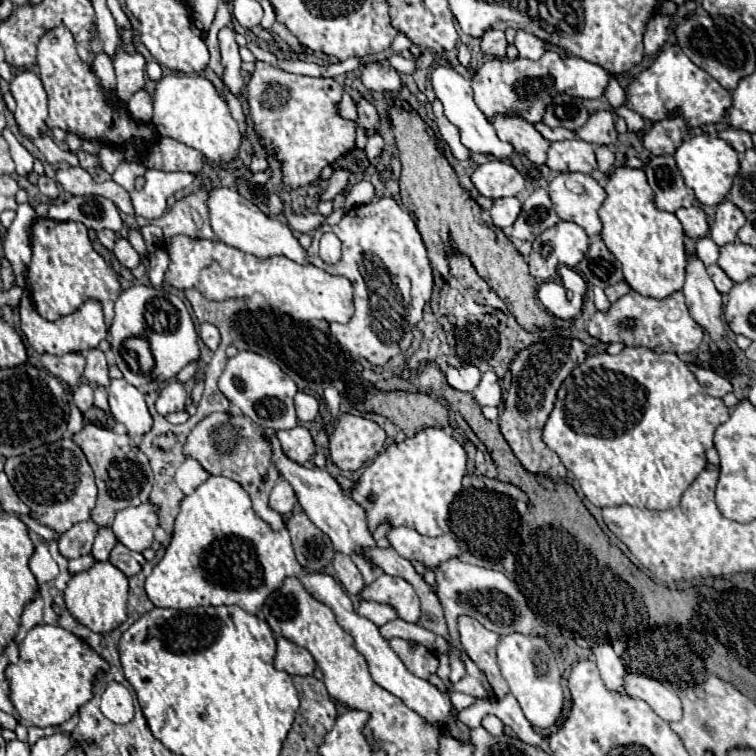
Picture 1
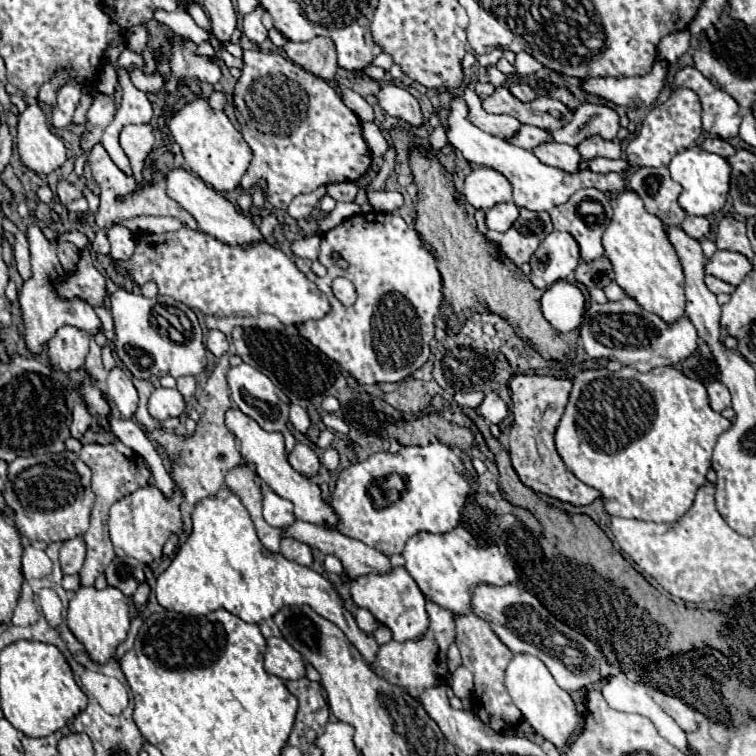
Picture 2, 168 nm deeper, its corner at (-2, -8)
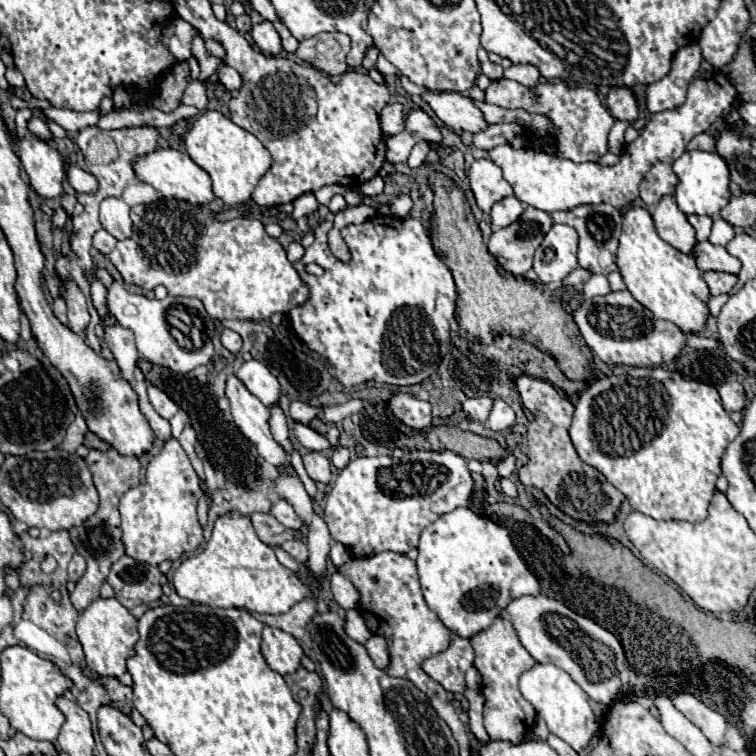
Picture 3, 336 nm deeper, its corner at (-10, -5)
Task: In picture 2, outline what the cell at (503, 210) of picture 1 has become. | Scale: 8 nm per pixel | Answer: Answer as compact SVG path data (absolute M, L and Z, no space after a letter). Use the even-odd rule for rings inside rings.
M505 202L505 204L497 204L493 208L489 208L485 212L485 222L489 230L495 232L507 232L507 228L511 228L511 224L517 220L519 216L519 208L513 202Z

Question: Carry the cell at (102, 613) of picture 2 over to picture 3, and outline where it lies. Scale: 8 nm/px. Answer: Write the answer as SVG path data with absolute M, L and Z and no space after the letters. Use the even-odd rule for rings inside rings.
M113 597L113 599L95 599L77 621L77 637L85 651L87 667L99 677L121 677L125 669L125 661L135 655L135 643L139 641L137 619Z

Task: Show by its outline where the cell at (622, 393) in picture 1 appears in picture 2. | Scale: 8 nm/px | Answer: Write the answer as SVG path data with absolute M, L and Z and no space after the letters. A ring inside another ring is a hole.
M623 366L619 372L611 372L607 368L599 368L599 370L583 370L573 378L573 390L565 408L565 414L557 426L555 432L555 446L557 452L563 460L563 464L567 466L569 472L573 472L581 482L585 482L587 486L595 488L601 492L601 500L603 500L603 508L609 516L621 516L621 518L635 518L635 520L649 520L649 522L675 522L679 520L693 504L695 500L695 492L699 486L703 486L707 482L705 474L711 466L711 452L715 446L715 440L721 432L725 432L731 426L731 422L727 418L723 418L719 412L713 412L709 408L709 400L707 400L707 390L701 382L687 378L681 370L673 368L673 366L661 366L655 368L647 374L637 372L631 366Z

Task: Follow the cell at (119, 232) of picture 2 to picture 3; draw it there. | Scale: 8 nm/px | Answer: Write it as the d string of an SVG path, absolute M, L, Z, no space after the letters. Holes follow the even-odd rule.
M107 197L101 201L99 207L99 221L105 231L109 231L115 239L131 237L131 219L129 219L129 205L117 197Z

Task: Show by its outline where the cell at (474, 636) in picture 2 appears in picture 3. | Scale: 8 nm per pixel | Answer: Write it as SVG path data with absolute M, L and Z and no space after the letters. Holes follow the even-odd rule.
M505 617L495 619L495 623L489 629L477 633L471 639L471 645L475 649L475 667L483 677L481 693L485 697L485 709L483 709L485 729L493 741L511 741L513 745L517 745L523 741L525 733L533 727L535 721L535 709L521 695L517 683L521 673L525 673L527 669L531 669L531 665L535 665L535 659L521 645L511 621Z

